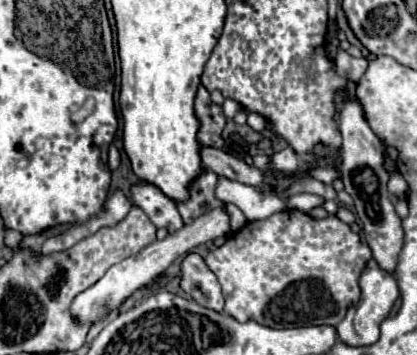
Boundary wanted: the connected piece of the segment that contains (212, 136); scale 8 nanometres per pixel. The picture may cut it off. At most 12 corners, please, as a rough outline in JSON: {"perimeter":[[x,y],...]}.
{"perimeter":[[198,88],[194,108],[202,122],[200,142],[210,148],[224,146],[226,116]]}

